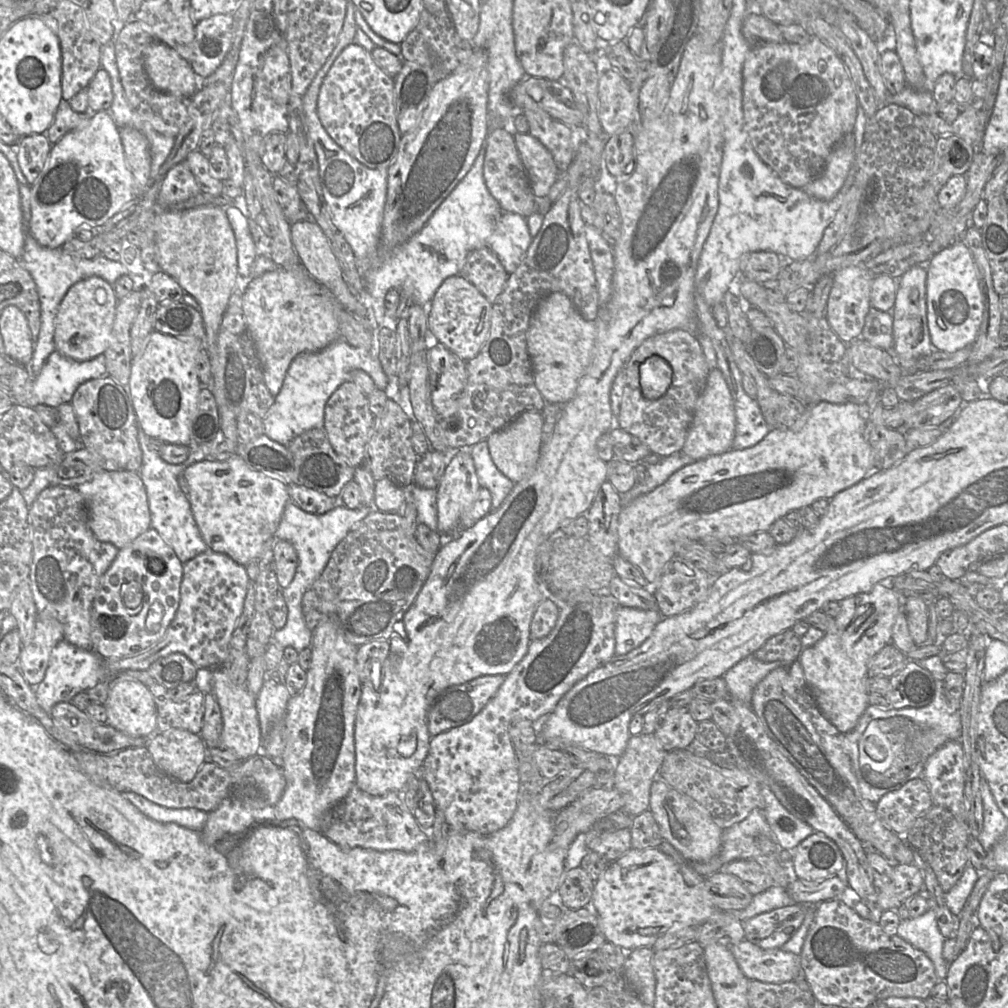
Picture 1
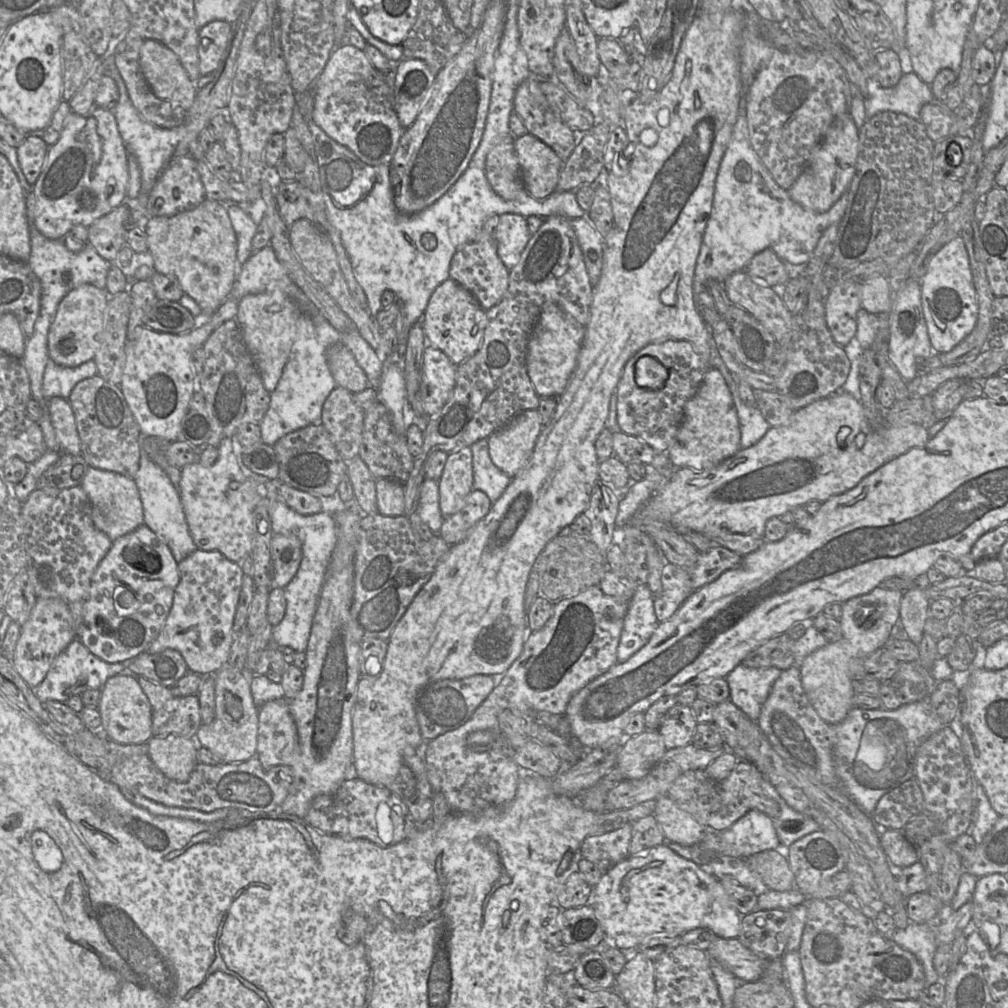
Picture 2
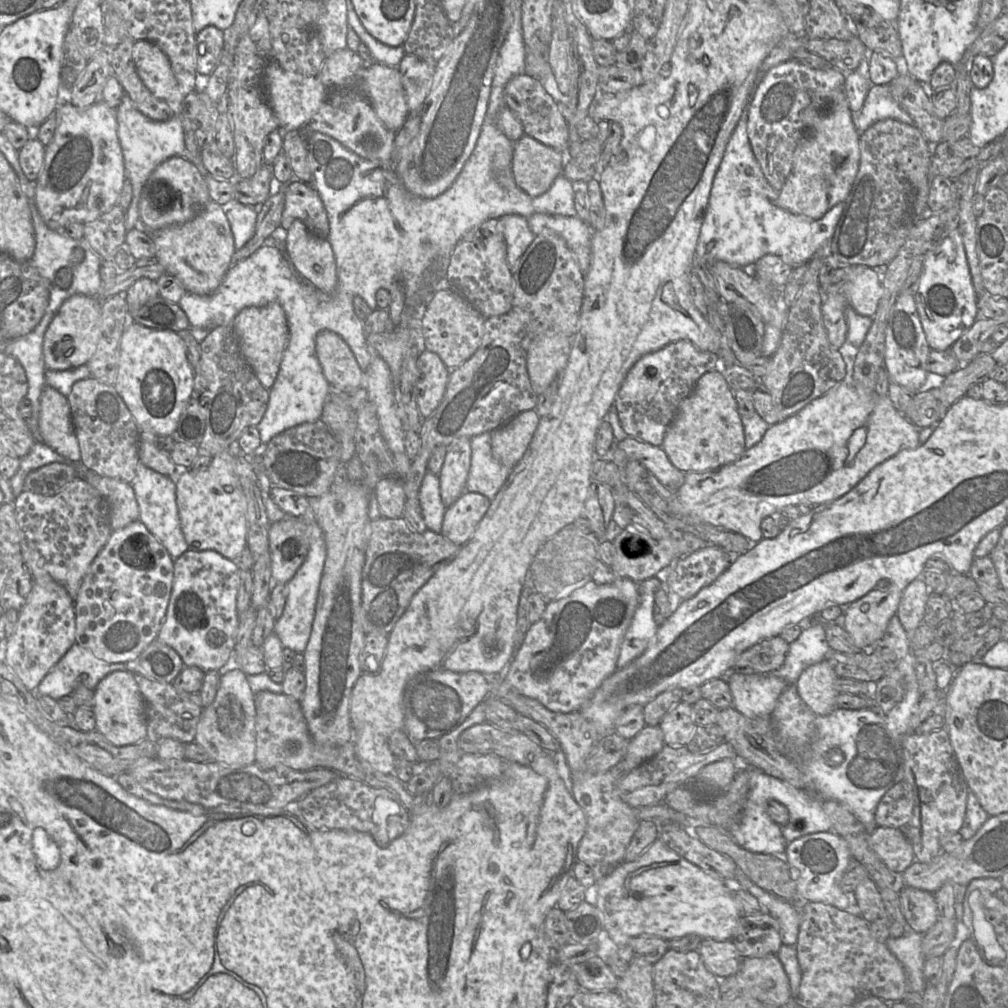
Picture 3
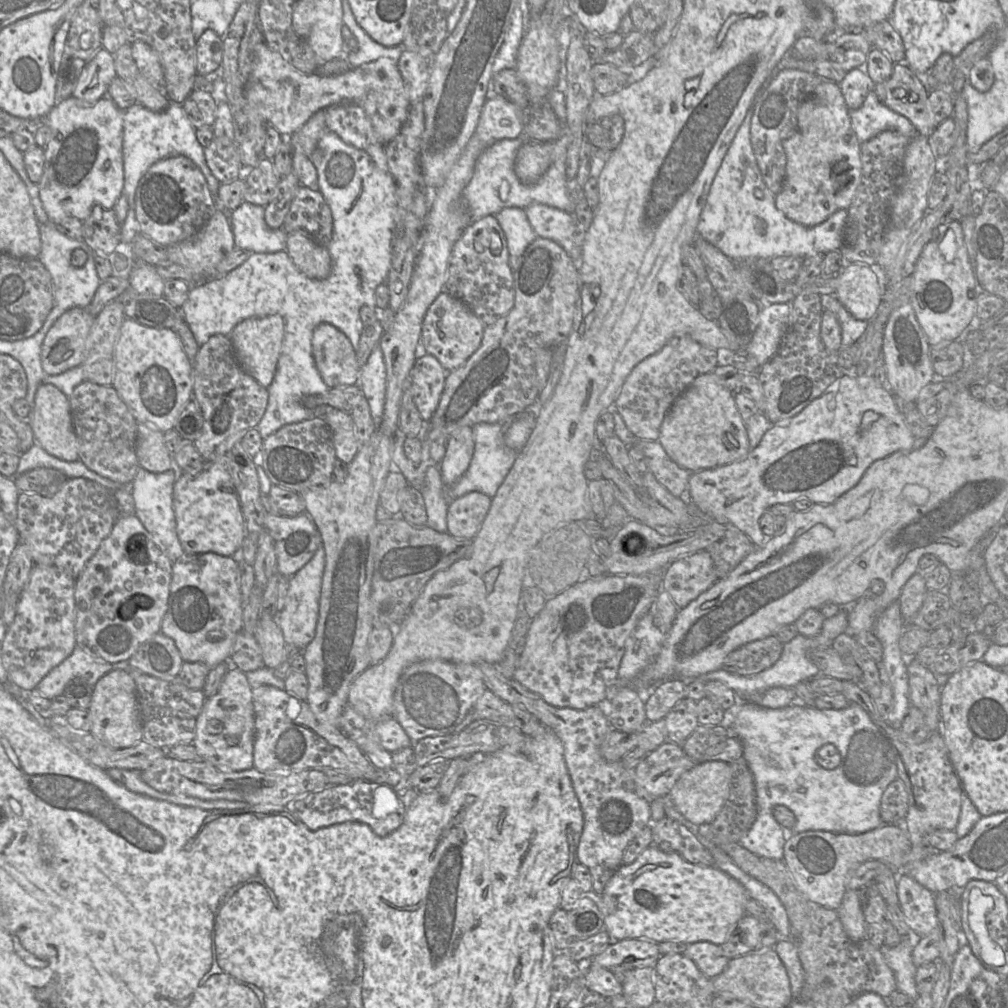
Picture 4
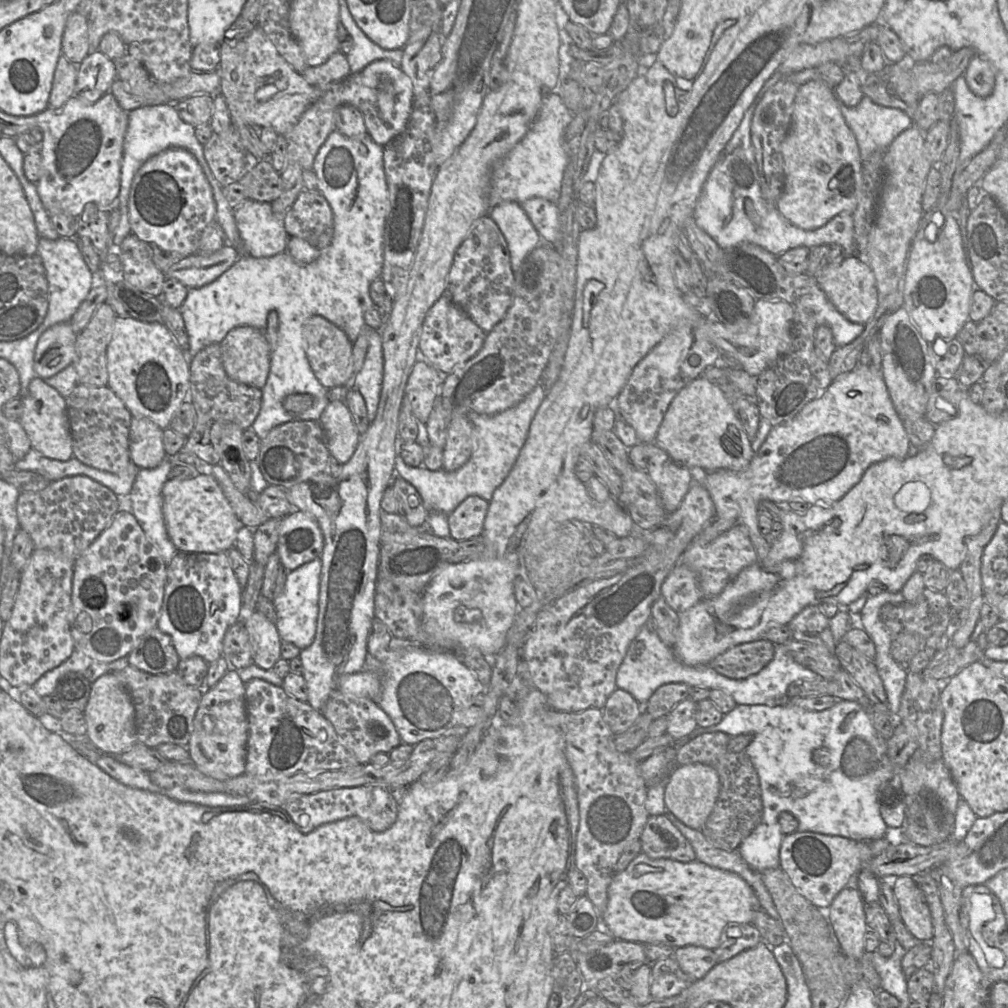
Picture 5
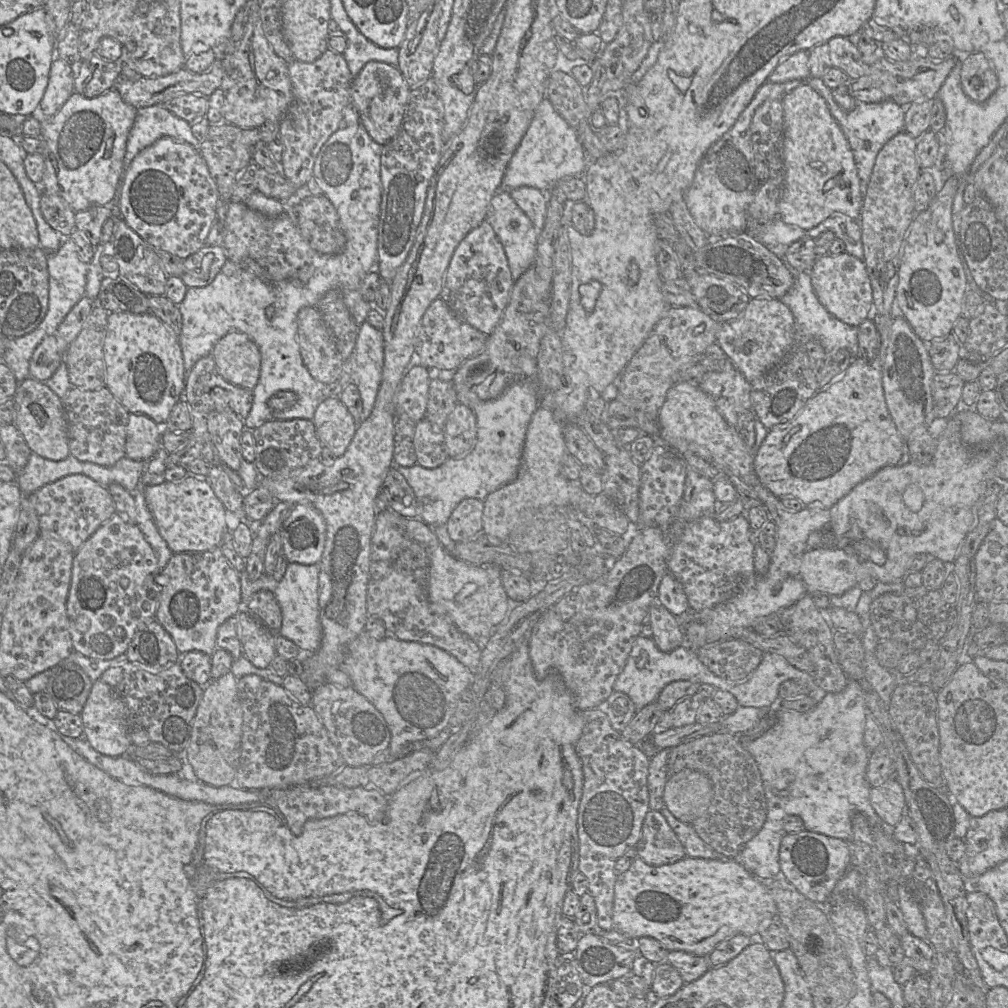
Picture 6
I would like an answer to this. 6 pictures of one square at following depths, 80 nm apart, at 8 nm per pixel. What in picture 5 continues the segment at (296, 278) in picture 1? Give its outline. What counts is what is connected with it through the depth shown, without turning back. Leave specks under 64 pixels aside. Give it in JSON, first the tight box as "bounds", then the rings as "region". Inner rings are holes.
{"bounds":[219,326,271,389],"region":[[[250,326],[230,330],[219,343],[227,376],[262,389],[270,370],[271,346],[265,332]]]}

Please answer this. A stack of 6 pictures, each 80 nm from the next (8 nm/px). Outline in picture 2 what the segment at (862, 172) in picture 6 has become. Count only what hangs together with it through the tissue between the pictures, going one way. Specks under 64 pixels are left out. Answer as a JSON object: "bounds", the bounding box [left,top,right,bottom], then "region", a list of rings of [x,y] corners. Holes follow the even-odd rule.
{"bounds":[864,72,933,120],"region":[[[911,72],[903,74],[894,87],[872,86],[864,109],[867,119],[882,111],[892,111],[919,120],[922,106],[933,99],[930,85]]]}

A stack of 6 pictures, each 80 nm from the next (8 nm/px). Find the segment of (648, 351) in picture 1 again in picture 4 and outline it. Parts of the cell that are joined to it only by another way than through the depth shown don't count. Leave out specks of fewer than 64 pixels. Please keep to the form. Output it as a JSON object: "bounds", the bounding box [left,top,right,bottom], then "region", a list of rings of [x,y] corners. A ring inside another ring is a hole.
{"bounds":[615,335,718,441],"region":[[[689,335],[672,337],[658,352],[638,363],[625,379],[615,406],[625,425],[638,440],[658,441],[662,422],[675,400],[700,375],[714,373],[718,367],[717,350],[708,348],[692,339]]]}

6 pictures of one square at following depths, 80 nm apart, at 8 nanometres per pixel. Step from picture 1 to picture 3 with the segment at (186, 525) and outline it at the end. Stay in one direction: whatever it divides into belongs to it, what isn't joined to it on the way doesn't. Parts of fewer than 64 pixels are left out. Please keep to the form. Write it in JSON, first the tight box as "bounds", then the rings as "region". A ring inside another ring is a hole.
{"bounds":[131,462,189,562],"region":[[[139,462],[136,467],[136,476],[131,485],[139,507],[139,520],[167,549],[172,560],[175,562],[189,549],[182,532],[178,513],[176,484],[170,477],[162,475]]]}

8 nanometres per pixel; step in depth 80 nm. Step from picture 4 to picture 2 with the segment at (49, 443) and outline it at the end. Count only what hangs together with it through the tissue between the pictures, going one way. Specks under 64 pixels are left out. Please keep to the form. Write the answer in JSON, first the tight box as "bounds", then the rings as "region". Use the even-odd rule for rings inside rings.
{"bounds":[48,397,81,455],"region":[[[61,397],[48,400],[50,421],[62,453],[81,455],[81,442],[69,401]]]}

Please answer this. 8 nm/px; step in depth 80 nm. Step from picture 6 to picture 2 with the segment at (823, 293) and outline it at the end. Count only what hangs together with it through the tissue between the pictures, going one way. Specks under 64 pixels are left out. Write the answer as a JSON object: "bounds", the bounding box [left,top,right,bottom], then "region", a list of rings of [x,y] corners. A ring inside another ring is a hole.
{"bounds":[861,276,892,314],"region":[[[876,276],[861,282],[861,307],[866,311],[879,314],[892,309],[892,300],[888,279]]]}

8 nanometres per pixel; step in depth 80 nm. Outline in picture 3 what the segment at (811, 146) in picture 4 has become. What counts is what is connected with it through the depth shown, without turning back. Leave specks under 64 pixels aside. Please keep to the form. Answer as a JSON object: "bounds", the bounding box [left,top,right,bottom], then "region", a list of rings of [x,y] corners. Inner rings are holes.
{"bounds":[776,94,859,219],"region":[[[845,94],[825,111],[808,107],[800,112],[807,131],[793,155],[793,167],[776,204],[795,215],[821,219],[835,205],[844,203],[855,181],[859,163],[859,135]]]}

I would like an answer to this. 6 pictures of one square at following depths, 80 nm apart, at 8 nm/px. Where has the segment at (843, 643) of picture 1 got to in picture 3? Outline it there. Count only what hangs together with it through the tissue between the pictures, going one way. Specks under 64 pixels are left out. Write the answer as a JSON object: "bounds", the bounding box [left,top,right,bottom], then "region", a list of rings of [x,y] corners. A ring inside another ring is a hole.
{"bounds":[796,589,901,716],"region":[[[873,589],[845,608],[841,624],[861,651],[869,650],[874,642],[884,637],[890,619],[897,614],[901,596],[897,591]],[[827,658],[807,667],[800,674],[796,682],[797,692],[817,716],[826,716],[836,709],[835,701],[839,694],[835,689],[837,678]]]}

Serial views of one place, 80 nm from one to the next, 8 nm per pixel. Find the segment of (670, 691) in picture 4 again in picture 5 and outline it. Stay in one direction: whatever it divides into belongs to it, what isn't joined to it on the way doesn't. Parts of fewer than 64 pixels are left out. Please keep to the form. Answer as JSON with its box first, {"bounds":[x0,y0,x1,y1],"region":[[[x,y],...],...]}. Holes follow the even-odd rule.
{"bounds":[643,683,691,719],"region":[[[668,683],[658,687],[646,704],[643,711],[649,713],[653,719],[667,715],[672,708],[684,699],[689,698],[691,686],[684,683]]]}

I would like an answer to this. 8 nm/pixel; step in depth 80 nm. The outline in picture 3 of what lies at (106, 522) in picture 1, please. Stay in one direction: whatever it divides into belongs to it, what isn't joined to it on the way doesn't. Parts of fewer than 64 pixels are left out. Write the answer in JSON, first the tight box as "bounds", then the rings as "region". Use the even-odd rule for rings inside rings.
{"bounds":[82,467,139,530],"region":[[[83,467],[82,478],[102,495],[108,504],[112,530],[119,530],[139,520],[139,507],[131,483],[100,476]]]}

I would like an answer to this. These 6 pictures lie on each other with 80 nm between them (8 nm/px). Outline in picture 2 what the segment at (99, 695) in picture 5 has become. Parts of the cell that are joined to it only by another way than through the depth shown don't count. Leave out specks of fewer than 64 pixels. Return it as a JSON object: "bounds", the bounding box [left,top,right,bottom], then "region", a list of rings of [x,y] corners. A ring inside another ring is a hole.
{"bounds":[98,674,152,744],"region":[[[118,674],[110,677],[100,689],[98,710],[101,715],[101,732],[108,739],[120,744],[147,743],[152,736],[152,708],[137,677]]]}

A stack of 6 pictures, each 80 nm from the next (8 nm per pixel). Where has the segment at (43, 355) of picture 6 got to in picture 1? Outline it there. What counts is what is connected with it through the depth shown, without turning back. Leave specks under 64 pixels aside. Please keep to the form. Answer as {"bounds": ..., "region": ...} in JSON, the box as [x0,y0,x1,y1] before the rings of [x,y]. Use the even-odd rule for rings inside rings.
{"bounds":[55,276,117,361],"region":[[[99,276],[73,284],[62,299],[55,318],[55,350],[75,361],[87,361],[103,354],[109,345],[117,302],[113,285]]]}

